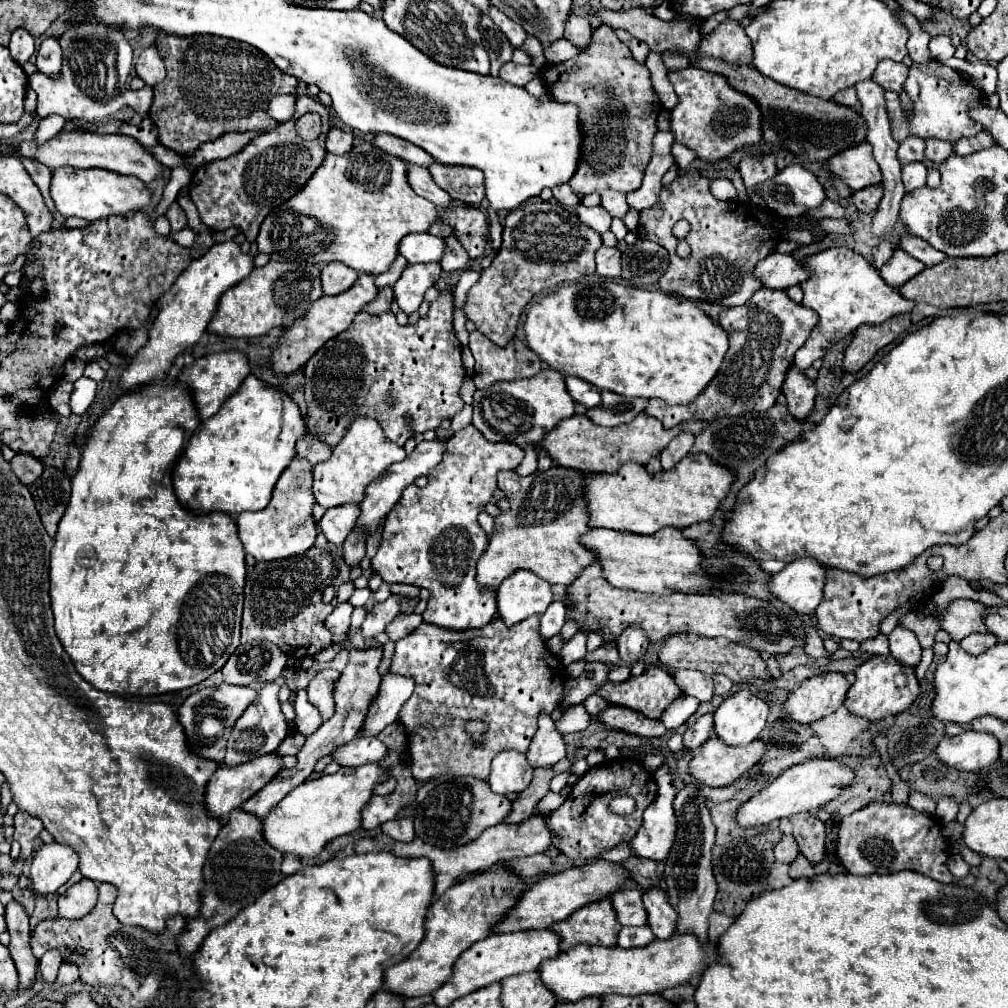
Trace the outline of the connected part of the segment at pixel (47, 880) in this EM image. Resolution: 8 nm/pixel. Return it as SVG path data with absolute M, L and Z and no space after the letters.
M58 842L42 844L32 858L30 868L32 890L40 896L52 894L70 880L76 868L78 868L78 854L70 850L70 846Z

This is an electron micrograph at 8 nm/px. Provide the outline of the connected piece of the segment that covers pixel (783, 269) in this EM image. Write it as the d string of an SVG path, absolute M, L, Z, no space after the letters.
M772 252L756 264L756 274L766 288L786 290L810 278L810 272L790 254Z

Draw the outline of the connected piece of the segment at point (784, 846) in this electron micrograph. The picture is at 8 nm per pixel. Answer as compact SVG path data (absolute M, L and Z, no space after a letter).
M784 834L780 838L780 842L774 846L774 856L776 856L776 860L780 860L784 864L790 864L798 856L798 846L796 846L794 836Z

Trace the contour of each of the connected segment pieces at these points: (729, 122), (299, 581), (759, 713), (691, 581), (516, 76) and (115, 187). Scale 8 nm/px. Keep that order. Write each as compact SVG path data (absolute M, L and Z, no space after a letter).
M688 66L684 70L668 74L680 104L672 110L672 132L676 142L692 148L700 158L714 162L732 154L738 148L754 146L762 138L760 130L760 110L752 98L738 94L732 86L720 78L720 74L710 74Z
M312 546L308 552L274 560L274 562L256 562L252 570L246 574L246 600L244 600L244 616L242 616L242 644L252 640L270 640L290 658L308 658L320 652L324 646L332 644L332 634L326 630L324 620L334 610L332 604L322 602L322 592L330 582L330 574L338 574L338 558L326 548Z
M750 690L728 696L714 712L714 734L728 746L746 746L762 736L768 704Z
M662 528L650 536L618 534L616 530L590 530L580 538L602 564L602 576L616 588L628 588L648 594L670 592L708 592L716 582L702 572L702 556L696 542L684 538L676 528Z
M506 62L500 68L500 78L504 78L506 82L514 84L514 86L526 86L532 78L538 76L538 68L536 66L520 66L514 62Z
M70 166L56 168L52 172L50 194L52 194L56 210L64 218L76 216L76 218L84 218L90 222L94 222L98 218L108 218L114 214L126 214L126 212L140 210L150 200L150 194L144 188L144 182L138 178L122 176L122 174L116 174L110 170L102 170L102 168L78 170L78 168L70 168Z

